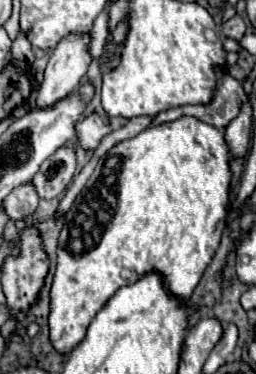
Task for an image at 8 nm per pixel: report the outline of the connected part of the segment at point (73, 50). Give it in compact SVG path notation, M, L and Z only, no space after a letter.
M68 33L50 53L36 107L50 107L70 95L86 75L90 61L90 33Z

